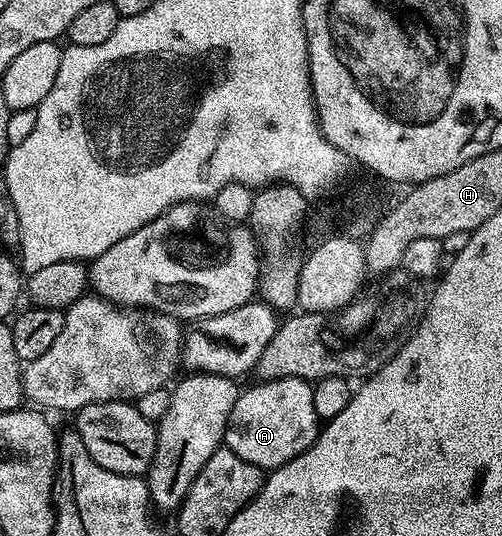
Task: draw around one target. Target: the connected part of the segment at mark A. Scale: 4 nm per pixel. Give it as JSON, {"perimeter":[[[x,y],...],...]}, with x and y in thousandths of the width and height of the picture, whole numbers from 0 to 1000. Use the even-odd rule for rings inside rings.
{"perimeter":[[[552,705],[540,713],[528,709],[512,715],[516,720],[498,720],[476,733],[470,754],[454,776],[446,830],[478,858],[494,858],[494,866],[510,866],[524,881],[548,877],[552,869],[574,866],[598,843],[606,843],[633,819],[637,782],[629,776],[629,759],[622,754],[624,718],[608,705]]]}

